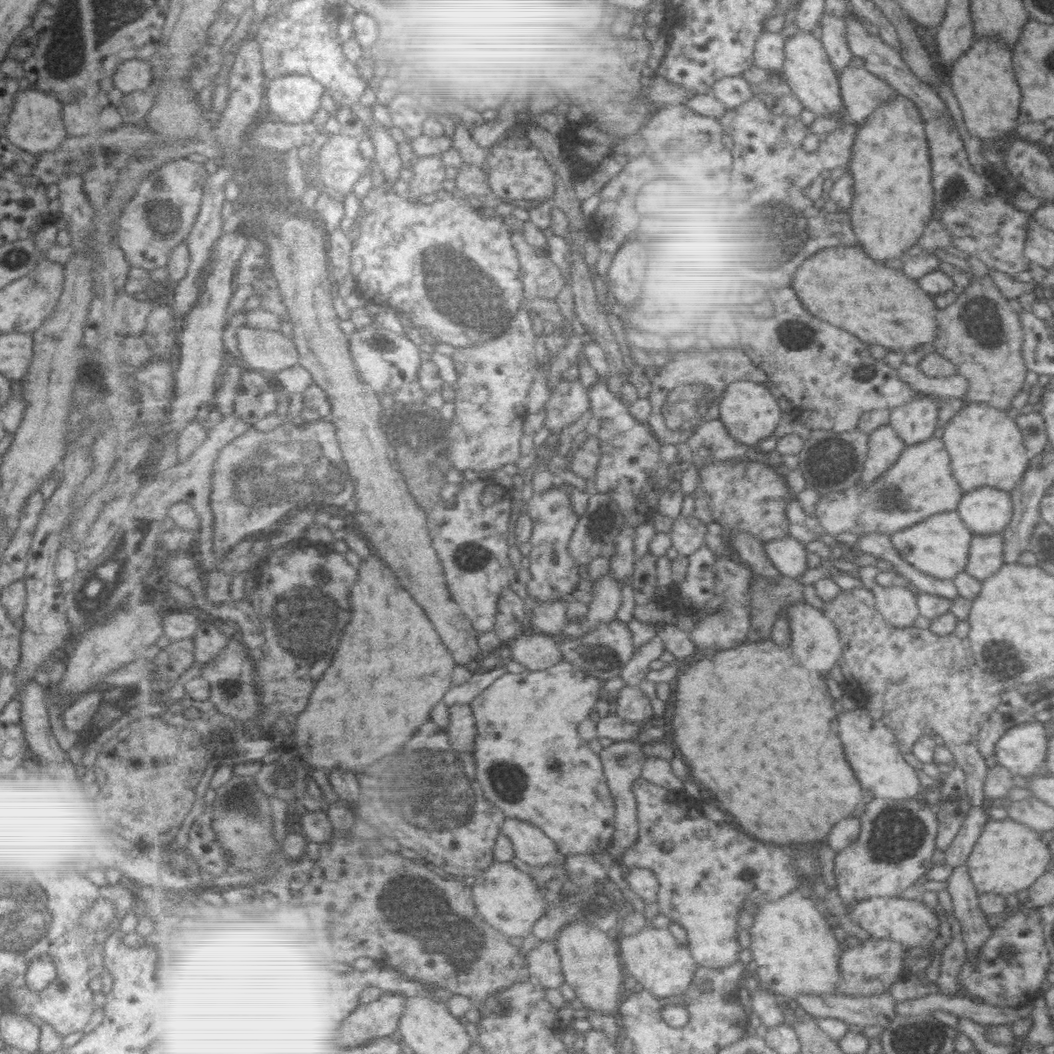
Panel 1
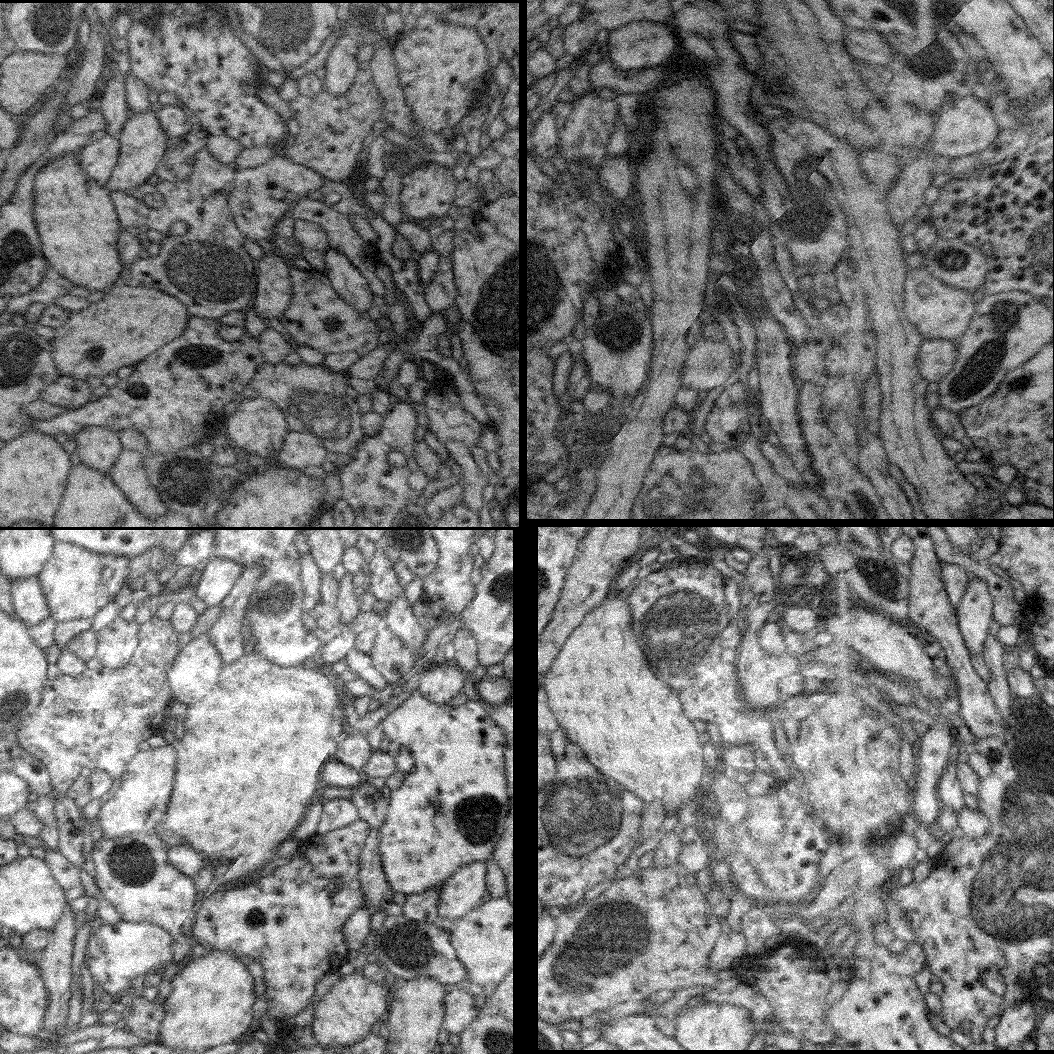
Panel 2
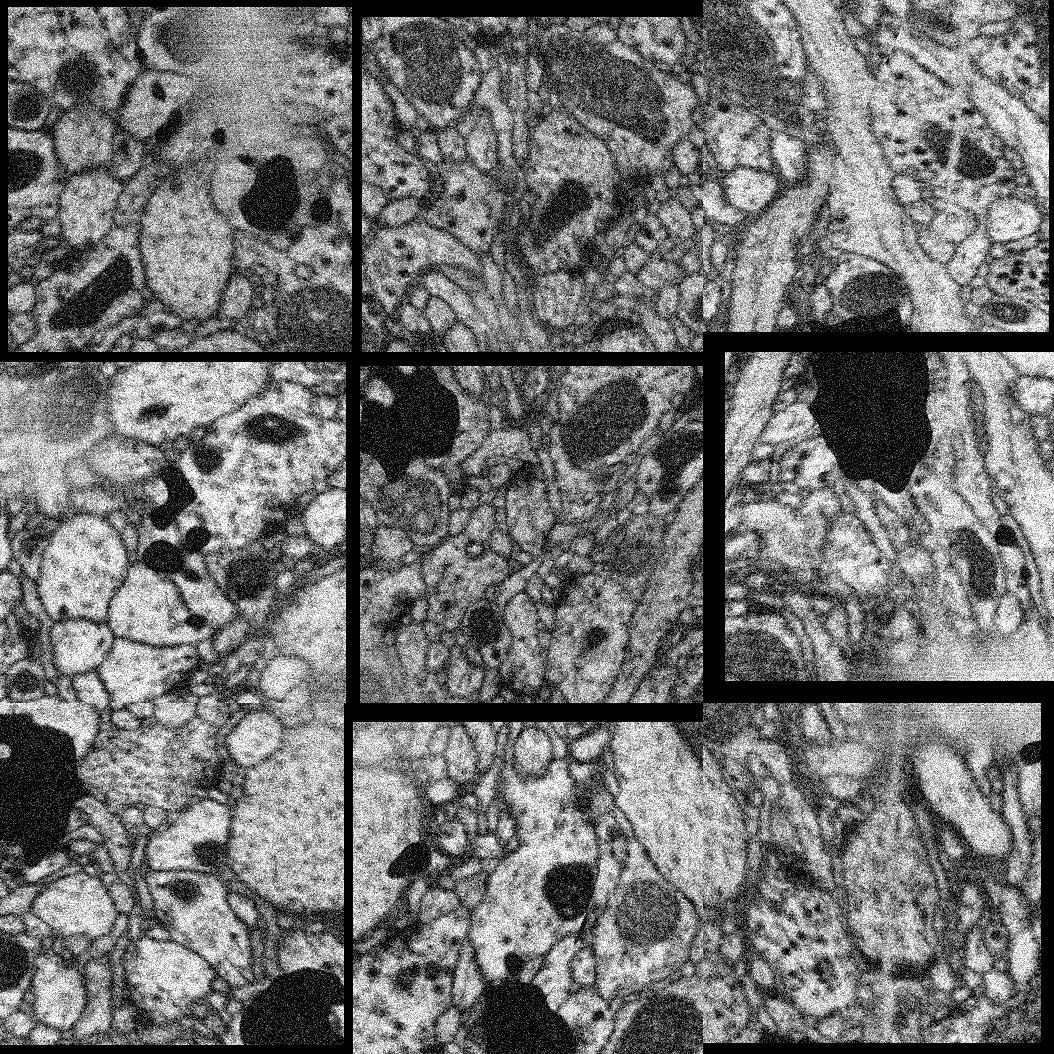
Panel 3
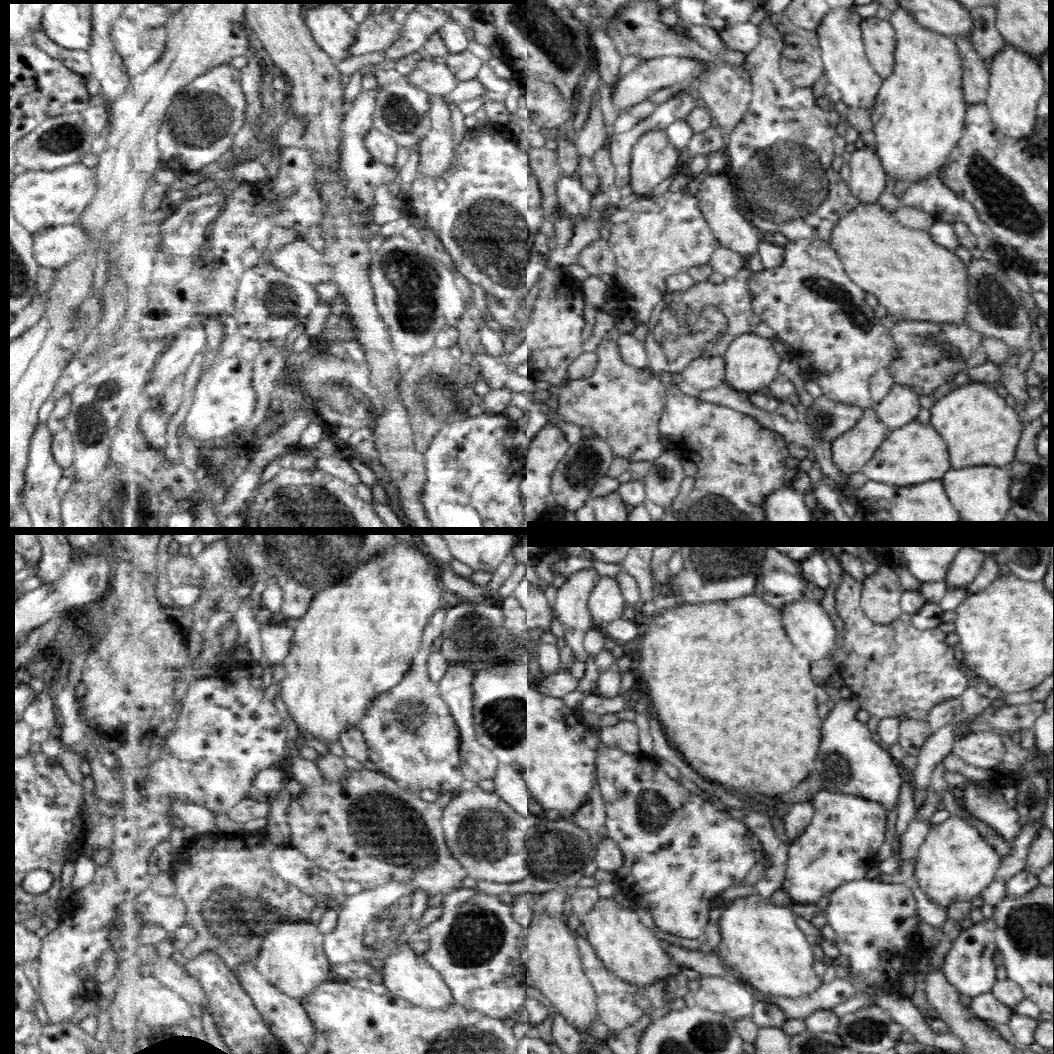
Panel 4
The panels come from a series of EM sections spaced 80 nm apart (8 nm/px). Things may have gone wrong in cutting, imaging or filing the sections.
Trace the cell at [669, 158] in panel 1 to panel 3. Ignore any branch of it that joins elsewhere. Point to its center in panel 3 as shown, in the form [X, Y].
[387, 267]

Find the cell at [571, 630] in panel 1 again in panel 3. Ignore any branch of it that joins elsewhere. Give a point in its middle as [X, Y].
[480, 731]

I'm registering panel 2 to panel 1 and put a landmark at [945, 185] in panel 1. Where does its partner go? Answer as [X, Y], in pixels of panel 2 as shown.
[28, 242]

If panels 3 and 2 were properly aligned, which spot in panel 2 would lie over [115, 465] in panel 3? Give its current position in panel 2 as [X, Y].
[57, 401]

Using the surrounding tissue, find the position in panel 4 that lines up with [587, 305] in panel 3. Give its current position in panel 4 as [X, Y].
[524, 114]

